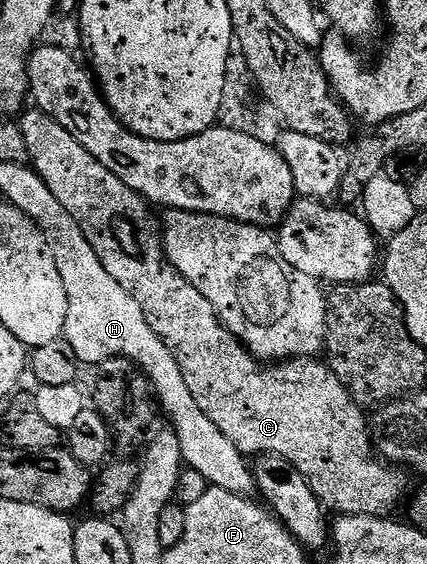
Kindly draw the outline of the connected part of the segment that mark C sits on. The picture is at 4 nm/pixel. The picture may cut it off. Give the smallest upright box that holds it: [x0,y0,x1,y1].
[20,109,411,516]

